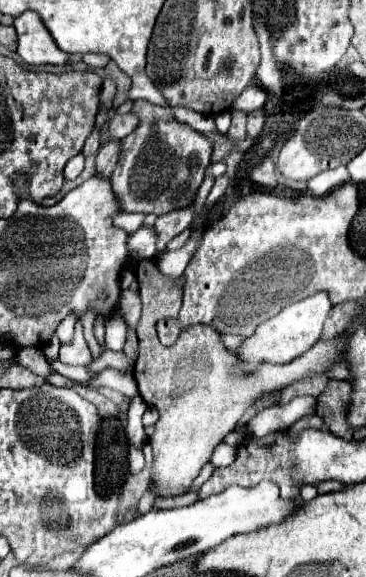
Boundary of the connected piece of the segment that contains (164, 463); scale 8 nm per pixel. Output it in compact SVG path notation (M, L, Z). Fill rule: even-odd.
M140 260L136 278L142 296L142 316L136 328L140 338L140 356L138 372L134 366L134 378L146 404L158 408L160 412L160 420L154 426L156 430L150 436L150 446L154 452L150 486L156 490L156 498L176 498L190 490L202 466L210 462L214 448L224 440L228 432L236 428L238 420L250 408L250 402L258 398L258 394L286 388L288 384L300 382L312 374L324 374L328 368L340 362L346 334L328 342L320 340L290 364L266 364L260 366L254 374L240 376L232 370L242 368L242 362L238 362L238 358L234 358L234 354L222 346L220 334L212 326L188 326L180 332L178 340L172 346L160 344L156 322L162 318L178 318L184 276L178 282L172 282L160 274L154 260Z

